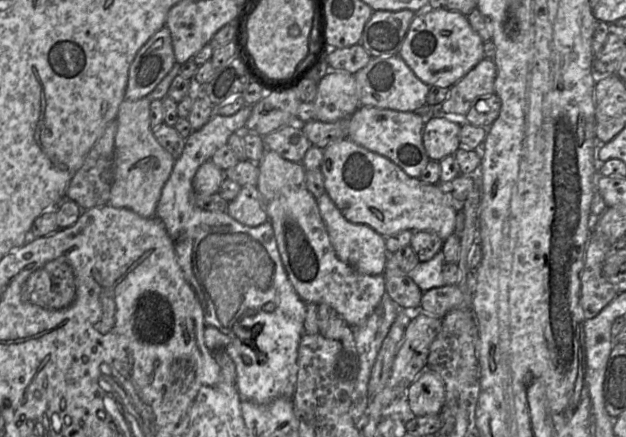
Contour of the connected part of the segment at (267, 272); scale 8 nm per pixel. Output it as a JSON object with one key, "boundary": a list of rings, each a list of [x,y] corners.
{"boundary":[[[246,104],[242,109],[240,109],[237,113],[231,116],[214,114],[212,118],[208,121],[208,123],[206,123],[201,129],[193,131],[189,135],[189,137],[185,141],[183,153],[175,161],[170,177],[162,189],[160,199],[156,207],[155,216],[161,219],[161,221],[164,223],[166,231],[173,242],[176,259],[183,272],[185,280],[192,287],[203,307],[205,326],[215,327],[228,337],[228,344],[225,349],[236,368],[236,388],[239,397],[241,398],[241,400],[248,400],[258,404],[266,404],[279,398],[292,399],[293,397],[297,382],[298,347],[302,336],[305,334],[304,321],[306,316],[306,304],[296,293],[287,276],[286,270],[281,260],[280,253],[278,251],[277,242],[271,222],[269,222],[268,220],[259,226],[251,227],[236,221],[234,218],[228,215],[227,212],[202,210],[195,204],[196,192],[193,188],[193,178],[199,167],[204,162],[210,160],[213,154],[219,148],[226,145],[228,143],[229,137],[232,134],[237,132],[243,132],[245,130],[245,126],[251,115],[252,108],[253,105]]]}

